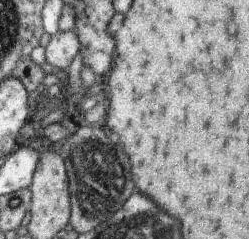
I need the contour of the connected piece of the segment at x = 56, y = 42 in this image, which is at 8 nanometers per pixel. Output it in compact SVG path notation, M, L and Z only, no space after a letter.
M68 31L68 33L60 33L52 37L50 45L46 47L46 61L50 67L56 67L64 73L68 73L70 63L74 61L76 55L80 55L80 39L76 31Z

